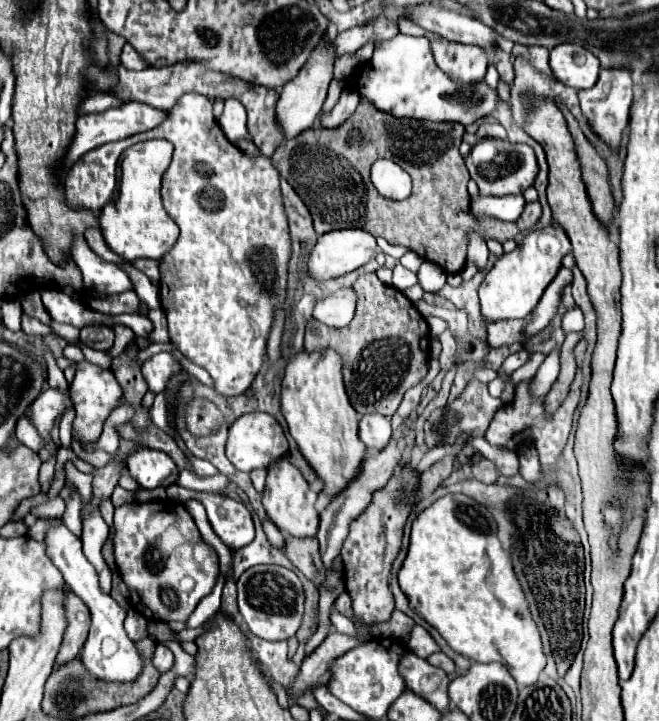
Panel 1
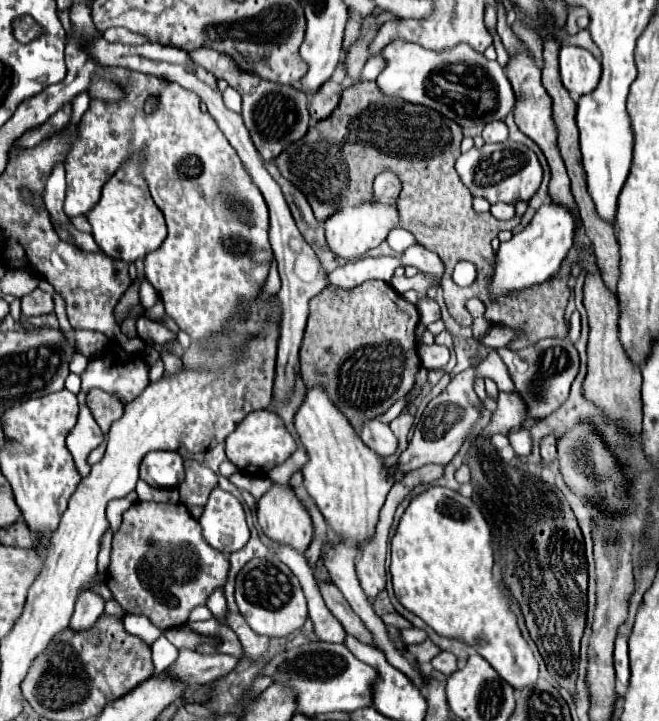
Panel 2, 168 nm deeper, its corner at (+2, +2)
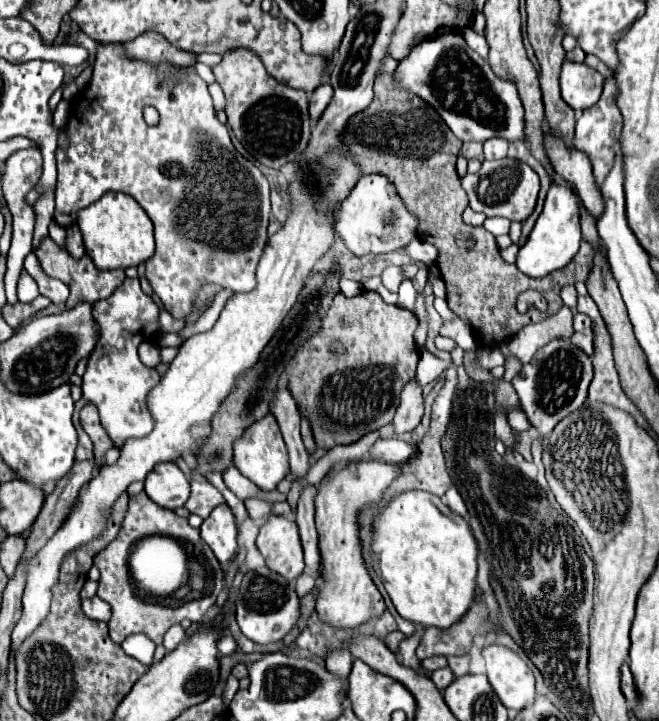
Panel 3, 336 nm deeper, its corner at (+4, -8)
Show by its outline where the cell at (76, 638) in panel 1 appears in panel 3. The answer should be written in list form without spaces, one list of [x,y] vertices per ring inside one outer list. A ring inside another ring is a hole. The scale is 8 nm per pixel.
[[[98,596],[88,598],[88,600],[82,600],[82,612],[84,612],[88,618],[92,618],[92,620],[108,622],[108,618],[110,618],[110,606],[104,604]]]

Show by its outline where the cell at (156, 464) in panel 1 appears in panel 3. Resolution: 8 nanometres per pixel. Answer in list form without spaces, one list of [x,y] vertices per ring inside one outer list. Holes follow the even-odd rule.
[[[174,462],[156,464],[146,478],[146,494],[162,508],[176,510],[190,496],[190,482]]]

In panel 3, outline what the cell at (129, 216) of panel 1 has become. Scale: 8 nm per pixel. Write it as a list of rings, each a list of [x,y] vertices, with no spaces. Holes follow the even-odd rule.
[[[108,192],[88,208],[80,210],[76,220],[86,254],[94,260],[100,270],[128,268],[146,262],[154,254],[154,226],[132,196],[122,192]]]

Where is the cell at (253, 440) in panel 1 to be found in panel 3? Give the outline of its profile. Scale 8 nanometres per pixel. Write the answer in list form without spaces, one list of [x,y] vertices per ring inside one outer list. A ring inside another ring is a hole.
[[[266,414],[260,422],[254,422],[246,434],[236,440],[234,466],[260,490],[276,490],[278,482],[288,474],[288,452],[284,450],[284,440],[280,438],[280,428],[276,426],[276,418],[272,414]]]

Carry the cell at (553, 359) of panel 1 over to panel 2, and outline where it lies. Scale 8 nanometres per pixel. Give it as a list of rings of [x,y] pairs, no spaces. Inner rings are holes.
[[[500,392],[496,400],[496,410],[492,412],[490,424],[482,430],[482,438],[492,438],[494,434],[508,436],[514,428],[520,428],[528,418],[528,406],[518,392]]]

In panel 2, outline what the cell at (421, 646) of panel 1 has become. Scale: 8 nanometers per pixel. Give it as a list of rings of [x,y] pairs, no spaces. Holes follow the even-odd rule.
[[[426,638],[422,644],[412,644],[412,646],[408,646],[408,652],[414,656],[414,660],[418,662],[418,664],[428,664],[438,652],[440,652],[440,648],[430,640],[430,638]]]

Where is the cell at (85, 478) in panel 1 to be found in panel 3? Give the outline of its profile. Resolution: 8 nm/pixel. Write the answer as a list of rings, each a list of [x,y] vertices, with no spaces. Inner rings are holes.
[[[126,278],[122,286],[118,286],[116,294],[106,300],[94,304],[94,320],[100,326],[100,340],[94,352],[88,356],[86,374],[82,376],[82,400],[76,404],[76,430],[78,430],[78,444],[76,460],[94,458],[94,445],[86,432],[80,426],[78,412],[80,408],[90,402],[98,408],[100,422],[108,436],[112,438],[114,448],[122,448],[128,438],[142,438],[152,432],[154,418],[148,410],[148,394],[160,382],[160,374],[156,370],[144,370],[144,364],[138,358],[138,346],[154,336],[158,336],[158,306],[152,304],[152,298],[146,296],[140,288],[138,278]]]

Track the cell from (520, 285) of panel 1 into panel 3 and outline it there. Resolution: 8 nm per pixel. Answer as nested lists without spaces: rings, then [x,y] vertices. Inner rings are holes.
[[[552,182],[544,210],[536,220],[536,226],[532,234],[528,236],[528,242],[520,248],[516,266],[528,274],[528,276],[546,276],[550,272],[562,270],[578,252],[580,248],[580,200],[574,194],[574,190],[564,182]]]

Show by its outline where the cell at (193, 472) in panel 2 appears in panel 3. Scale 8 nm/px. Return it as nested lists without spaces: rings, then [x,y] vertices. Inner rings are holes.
[[[194,478],[192,482],[192,494],[186,502],[186,508],[192,512],[192,514],[198,514],[202,518],[208,518],[208,514],[212,512],[212,508],[224,504],[224,498],[222,494],[206,480],[200,480],[200,478]]]

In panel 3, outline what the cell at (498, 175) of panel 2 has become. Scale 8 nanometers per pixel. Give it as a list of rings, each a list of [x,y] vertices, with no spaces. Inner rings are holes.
[[[504,158],[504,160],[492,160],[484,162],[478,174],[466,174],[462,178],[462,186],[470,198],[470,208],[476,212],[484,212],[486,216],[504,216],[508,220],[524,222],[538,200],[540,180],[538,174],[524,162]]]

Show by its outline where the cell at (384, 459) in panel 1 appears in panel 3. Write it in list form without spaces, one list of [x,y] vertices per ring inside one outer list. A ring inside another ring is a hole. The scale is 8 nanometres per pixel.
[[[410,380],[402,394],[400,394],[400,404],[396,408],[394,416],[394,428],[398,434],[414,430],[424,414],[424,396],[422,396],[422,386],[416,380]]]

